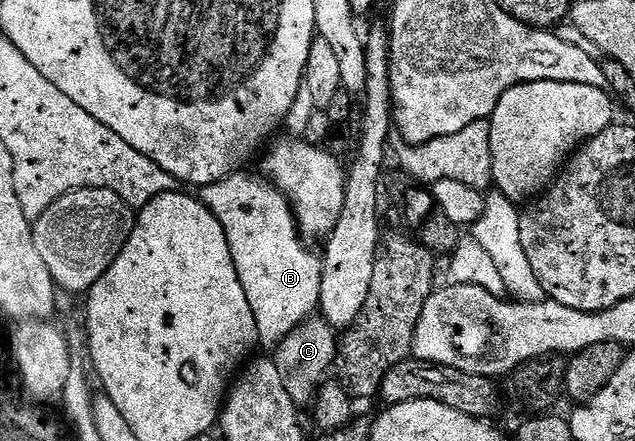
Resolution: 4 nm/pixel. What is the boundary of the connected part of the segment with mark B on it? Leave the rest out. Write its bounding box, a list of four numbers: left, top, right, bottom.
[201,173,323,349]

